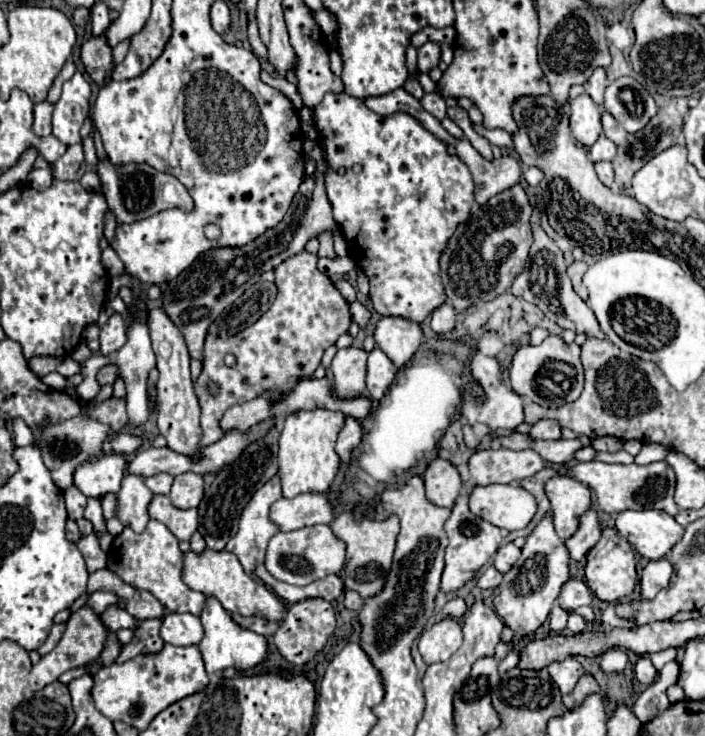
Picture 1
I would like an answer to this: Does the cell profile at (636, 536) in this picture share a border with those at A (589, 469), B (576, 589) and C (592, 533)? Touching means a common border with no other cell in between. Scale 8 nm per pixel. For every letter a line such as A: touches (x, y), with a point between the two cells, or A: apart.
A: touches (644, 509)
B: apart
C: apart

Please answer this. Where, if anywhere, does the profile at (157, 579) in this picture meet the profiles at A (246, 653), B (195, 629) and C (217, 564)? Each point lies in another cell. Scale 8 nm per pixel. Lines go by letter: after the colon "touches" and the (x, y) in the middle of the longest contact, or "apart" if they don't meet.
A: touches (203, 606)
B: touches (183, 612)
C: touches (186, 583)

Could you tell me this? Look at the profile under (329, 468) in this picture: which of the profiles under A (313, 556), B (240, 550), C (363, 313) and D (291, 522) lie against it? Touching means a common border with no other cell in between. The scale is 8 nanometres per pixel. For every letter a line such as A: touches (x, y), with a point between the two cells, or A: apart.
A: apart
B: touches (280, 484)
C: apart
D: touches (304, 493)

